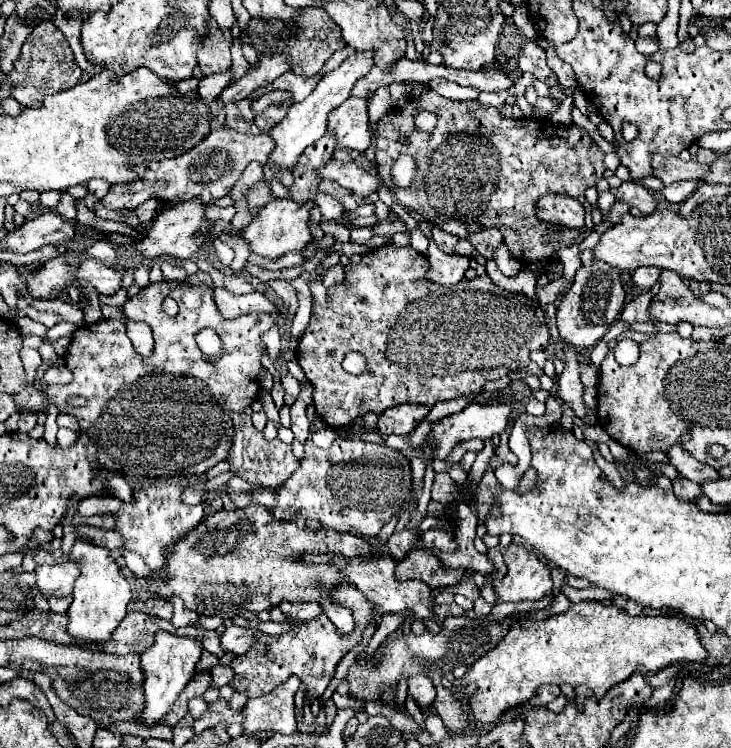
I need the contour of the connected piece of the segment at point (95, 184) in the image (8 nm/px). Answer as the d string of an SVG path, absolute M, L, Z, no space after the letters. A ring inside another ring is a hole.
M94 179L94 180L89 181L87 184L88 192L93 194L99 199L101 199L108 193L110 187L111 185L108 182L103 181L103 180Z

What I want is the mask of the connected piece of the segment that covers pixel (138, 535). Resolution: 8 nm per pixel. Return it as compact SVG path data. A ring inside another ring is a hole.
M156 479L154 483L156 485L138 491L134 495L134 503L122 503L118 513L114 515L116 519L114 531L118 531L124 537L124 547L138 553L152 571L162 571L168 561L170 549L204 519L204 505L182 503L180 495L184 493L186 487L176 481Z

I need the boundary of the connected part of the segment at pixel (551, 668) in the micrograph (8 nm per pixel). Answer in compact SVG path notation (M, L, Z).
M580 601L570 603L568 611L560 615L550 615L548 619L520 619L508 631L508 635L492 649L488 655L480 657L462 679L456 679L456 685L474 683L478 687L476 695L468 697L470 709L474 717L482 723L490 723L500 717L500 713L508 707L520 705L534 697L536 687L540 683L570 683L580 685L586 683L597 699L614 687L616 683L628 679L628 675L640 673L656 673L678 661L696 661L706 663L706 649L702 647L696 629L680 617L632 617L622 607L614 603L598 603L598 601Z

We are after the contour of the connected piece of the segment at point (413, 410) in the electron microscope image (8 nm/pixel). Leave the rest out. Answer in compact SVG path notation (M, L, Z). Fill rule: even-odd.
M400 405L400 407L390 407L384 411L378 419L378 431L384 435L406 435L416 425L426 419L430 413L430 407L416 407L416 405Z

